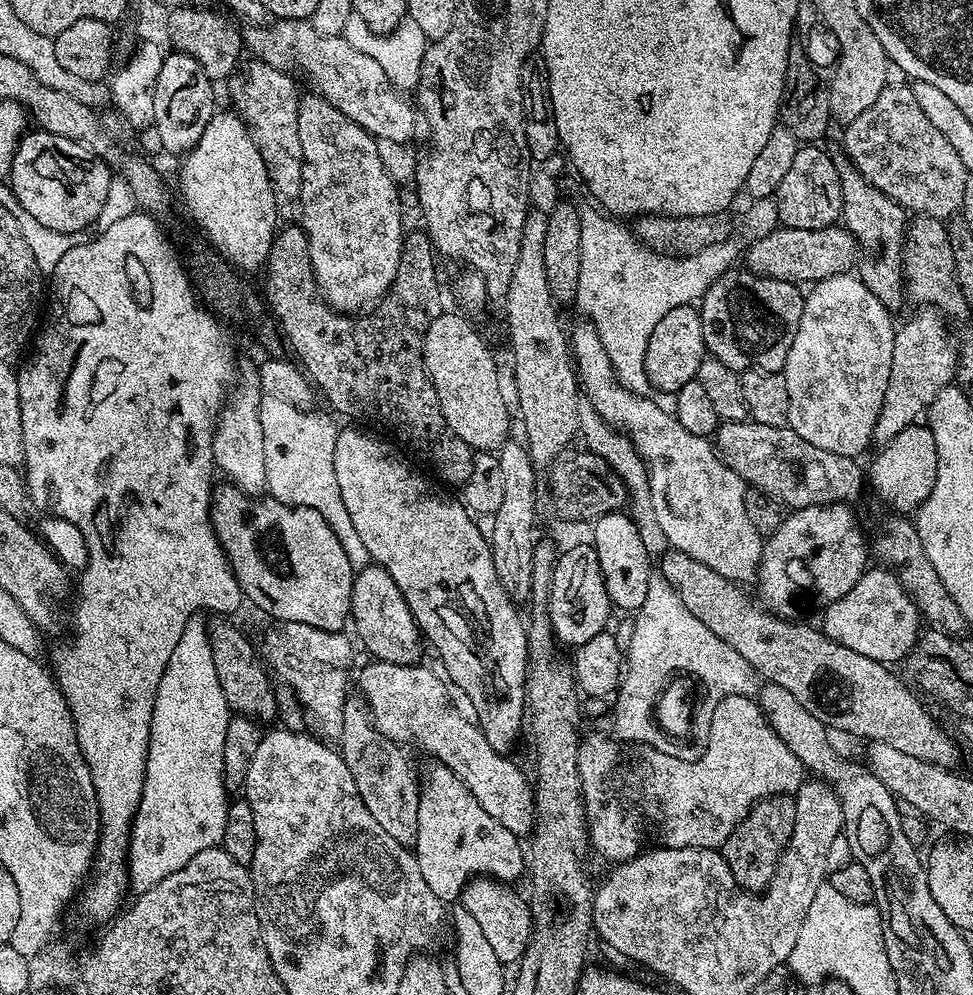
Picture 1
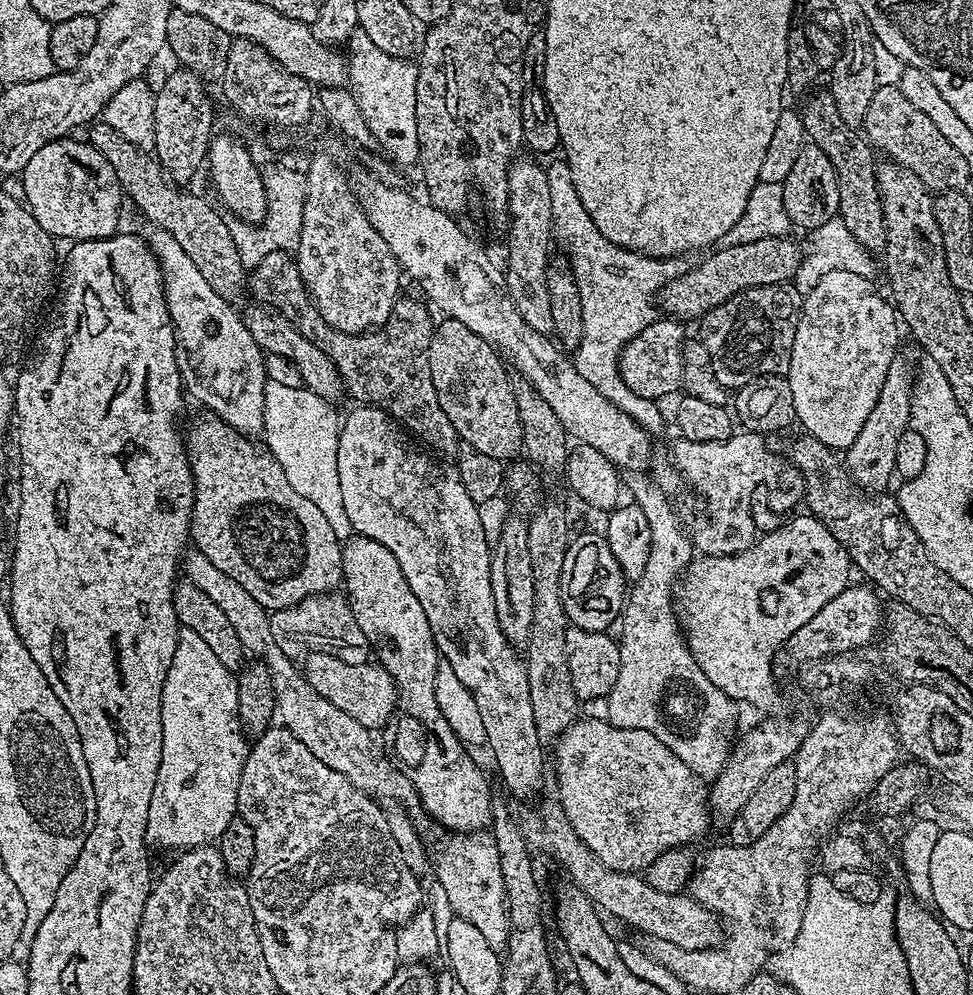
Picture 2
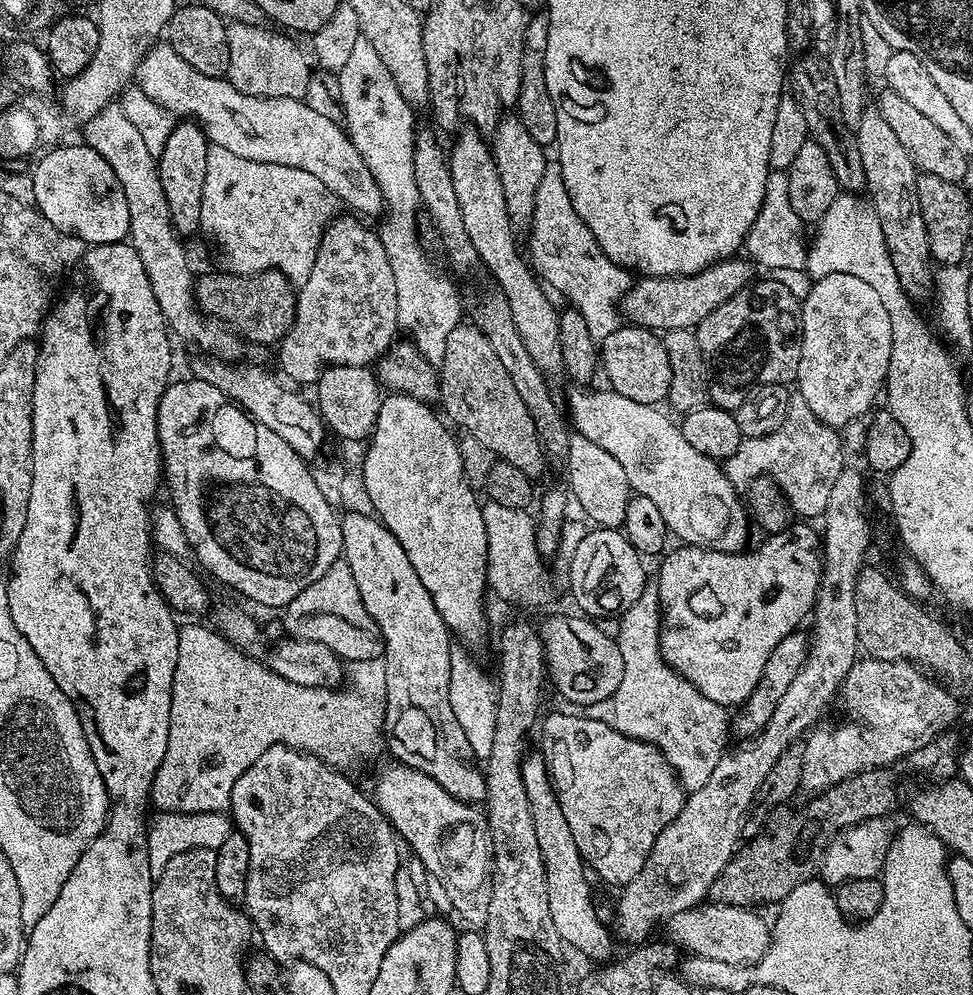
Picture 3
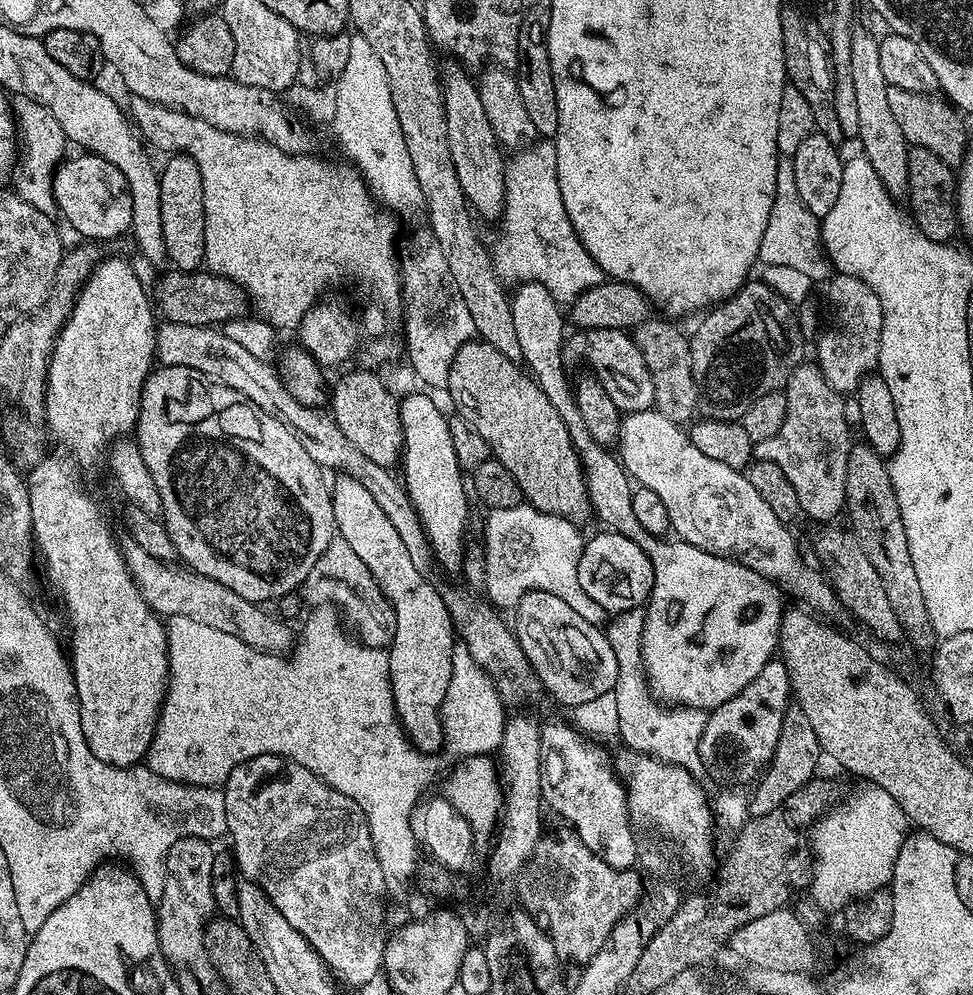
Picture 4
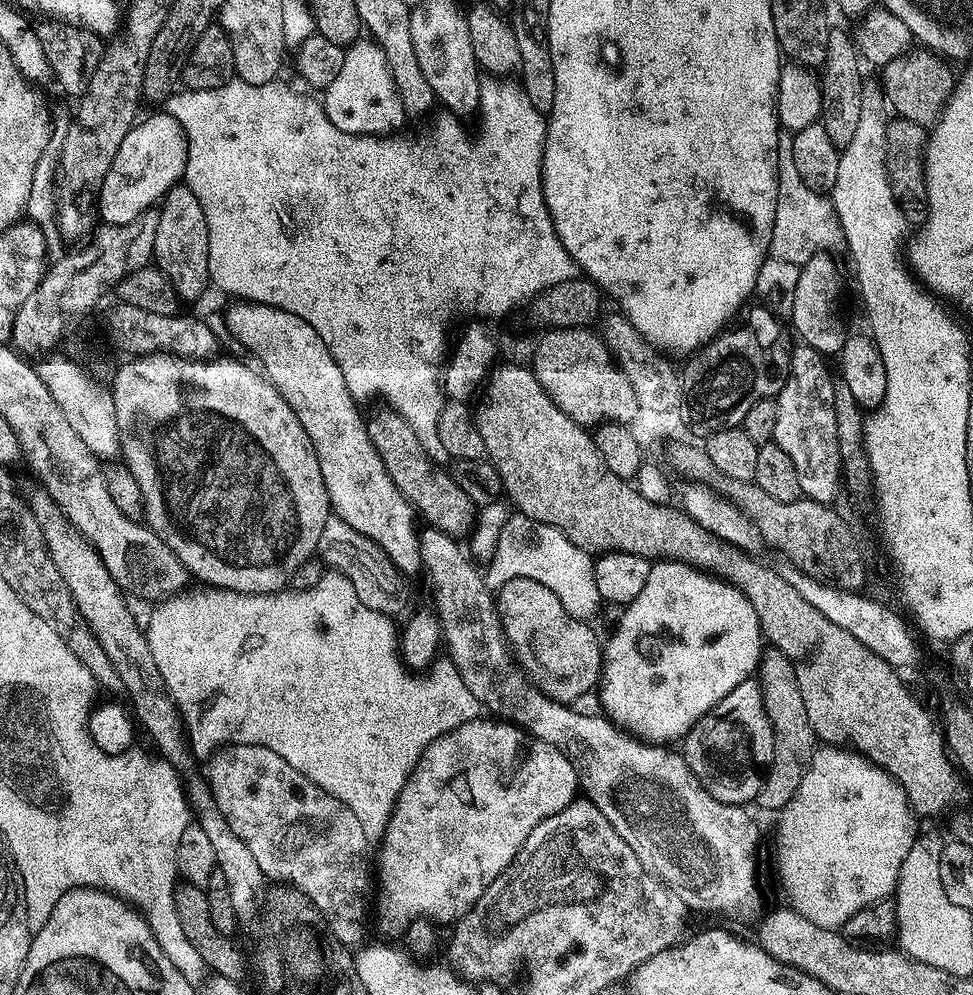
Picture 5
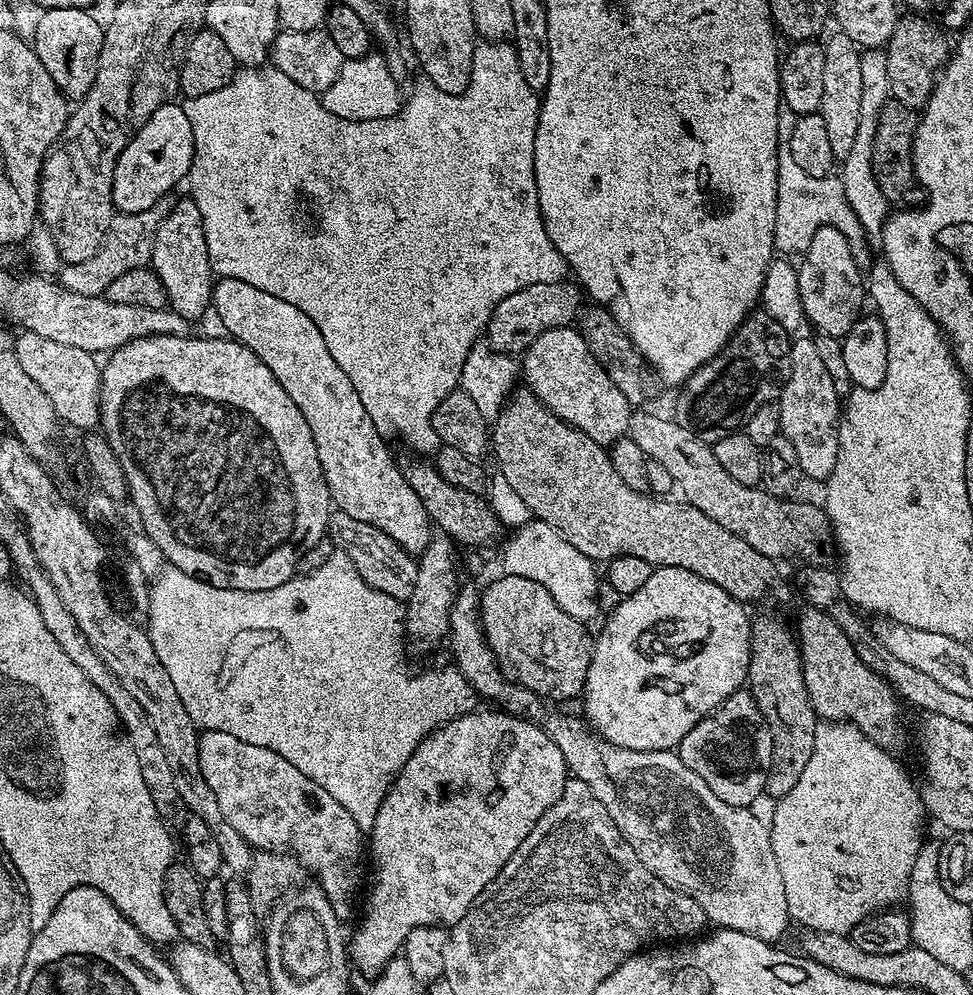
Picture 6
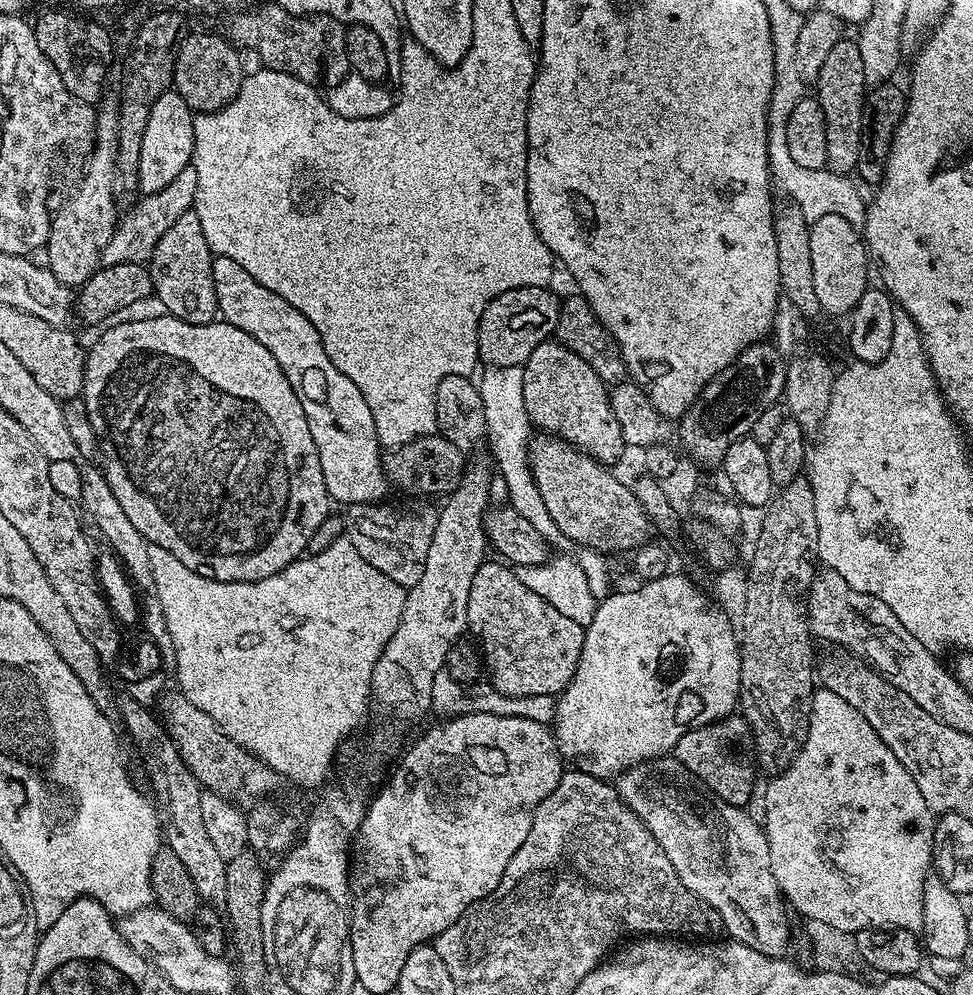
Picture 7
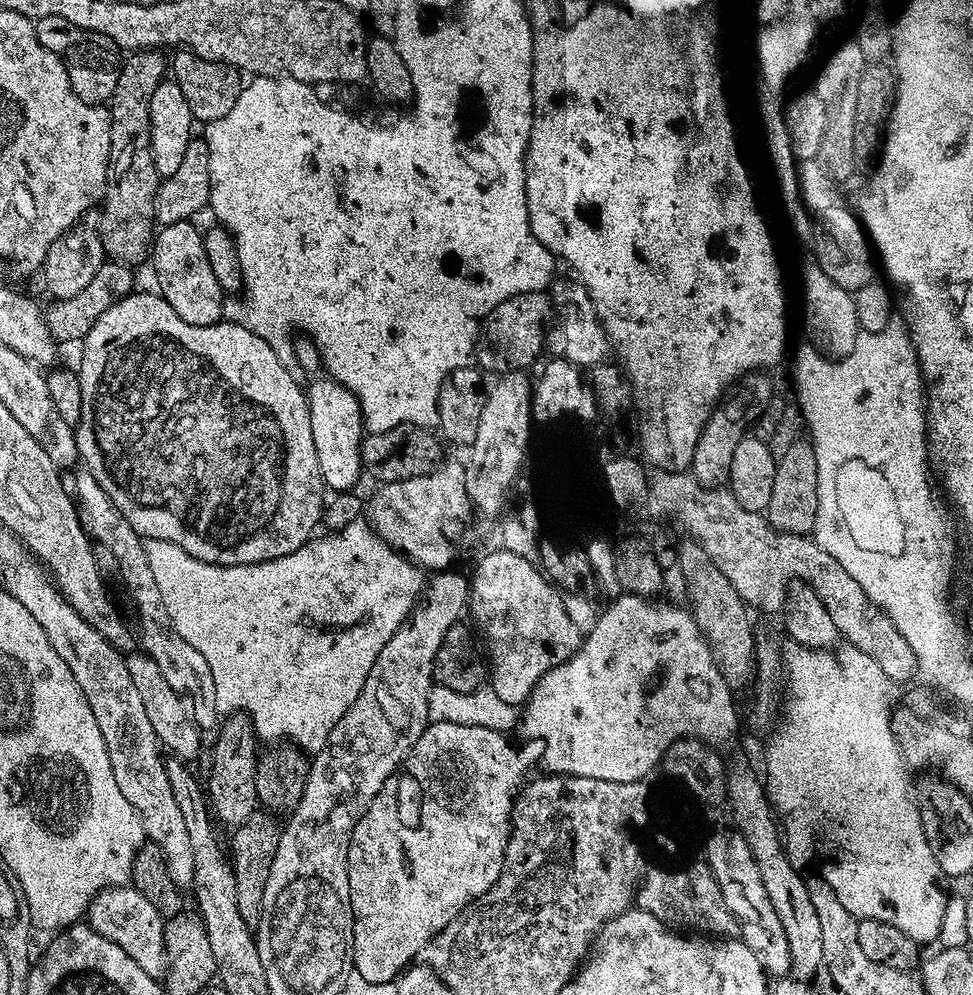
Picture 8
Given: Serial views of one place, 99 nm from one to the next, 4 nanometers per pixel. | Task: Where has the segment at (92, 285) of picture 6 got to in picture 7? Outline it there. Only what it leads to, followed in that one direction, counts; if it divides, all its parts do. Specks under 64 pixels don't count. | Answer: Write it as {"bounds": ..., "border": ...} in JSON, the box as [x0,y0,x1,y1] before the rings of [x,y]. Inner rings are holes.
{"bounds":[100,166,196,266],"border":[[[191,166],[184,168],[170,186],[162,186],[162,190],[149,192],[128,213],[119,217],[116,228],[112,232],[110,242],[106,242],[106,250],[102,250],[100,264],[114,266],[122,262],[144,264],[152,259],[154,246],[158,246],[158,238],[182,218],[182,214],[193,211],[196,203],[196,175]]]}

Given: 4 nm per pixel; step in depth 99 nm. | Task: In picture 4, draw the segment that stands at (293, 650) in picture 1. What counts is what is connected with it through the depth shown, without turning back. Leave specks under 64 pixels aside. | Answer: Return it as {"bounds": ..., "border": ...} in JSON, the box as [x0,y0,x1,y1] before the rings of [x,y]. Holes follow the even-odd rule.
{"bounds":[300,536,397,649],"border":[[[339,536],[333,537],[330,546],[315,562],[314,568],[301,584],[300,593],[309,607],[338,607],[345,621],[354,626],[353,631],[361,643],[371,648],[383,649],[392,643],[397,626],[394,608],[390,606],[384,591],[378,586],[377,580],[370,574],[366,564]]]}

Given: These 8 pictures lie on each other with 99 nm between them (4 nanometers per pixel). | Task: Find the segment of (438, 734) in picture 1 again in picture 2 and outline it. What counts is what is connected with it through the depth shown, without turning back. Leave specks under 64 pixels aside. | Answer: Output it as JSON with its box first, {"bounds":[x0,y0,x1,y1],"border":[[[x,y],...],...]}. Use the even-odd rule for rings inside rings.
{"bounds":[302,650,722,950],"border":[[[312,650],[303,657],[302,671],[310,686],[326,702],[334,702],[338,710],[346,710],[354,722],[362,722],[362,726],[373,730],[387,725],[392,713],[396,711],[396,683],[394,678],[379,663],[347,664],[336,655],[321,650]],[[552,802],[545,808],[526,809],[518,816],[518,823],[529,849],[537,853],[545,852],[560,860],[561,866],[572,878],[571,883],[582,890],[582,894],[586,894],[586,898],[590,898],[597,909],[617,916],[622,923],[645,932],[648,938],[674,942],[674,946],[682,946],[686,950],[706,950],[721,943],[722,921],[716,913],[711,912],[705,904],[692,899],[691,895],[659,892],[648,884],[643,875],[619,872],[603,864],[594,850],[582,842],[558,802]]]}

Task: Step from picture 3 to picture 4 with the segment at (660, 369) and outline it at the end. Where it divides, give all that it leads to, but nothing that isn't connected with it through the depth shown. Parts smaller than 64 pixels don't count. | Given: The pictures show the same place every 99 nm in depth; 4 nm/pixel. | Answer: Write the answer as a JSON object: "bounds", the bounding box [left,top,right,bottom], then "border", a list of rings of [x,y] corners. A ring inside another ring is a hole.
{"bounds":[566,328,655,413],"border":[[[589,328],[573,333],[566,340],[567,355],[588,363],[587,371],[596,376],[621,413],[647,412],[655,405],[654,378],[646,366],[646,358],[642,358],[642,352],[625,329]]]}

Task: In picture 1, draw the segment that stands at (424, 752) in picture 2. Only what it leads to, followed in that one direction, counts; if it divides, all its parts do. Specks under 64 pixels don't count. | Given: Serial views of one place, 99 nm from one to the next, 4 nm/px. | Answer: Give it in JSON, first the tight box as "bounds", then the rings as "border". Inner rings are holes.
{"bounds":[350,562,526,902],"border":[[[375,562],[369,563],[367,568],[361,568],[353,575],[350,624],[356,627],[356,632],[372,660],[415,664],[421,659],[422,633],[414,614],[406,598],[402,598],[402,590],[398,590],[394,578],[390,578],[387,570]],[[432,762],[428,773],[422,776],[422,783],[419,785],[420,801],[418,802],[418,834],[414,845],[414,855],[418,862],[418,870],[422,870],[422,878],[426,886],[434,890],[439,900],[445,902],[456,902],[460,899],[460,892],[468,881],[478,877],[487,876],[501,882],[516,882],[520,875],[526,872],[526,848],[522,845],[521,837],[516,836],[502,822],[490,818],[478,798],[470,794],[470,790],[456,777],[445,764]]]}

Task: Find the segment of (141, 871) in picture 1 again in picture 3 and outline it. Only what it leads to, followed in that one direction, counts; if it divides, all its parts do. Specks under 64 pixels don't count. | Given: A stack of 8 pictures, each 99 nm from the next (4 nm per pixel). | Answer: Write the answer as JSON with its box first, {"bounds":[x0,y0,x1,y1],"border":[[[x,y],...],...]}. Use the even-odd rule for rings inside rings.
{"bounds":[151,622,386,812],"border":[[[188,622],[180,628],[178,638],[178,666],[174,670],[174,682],[172,683],[172,701],[170,702],[170,742],[166,746],[166,758],[162,758],[162,766],[158,766],[158,774],[152,783],[151,803],[162,812],[224,812],[229,807],[232,798],[232,787],[258,757],[266,754],[270,746],[285,744],[287,748],[296,748],[299,752],[308,752],[311,756],[317,756],[322,763],[328,764],[337,770],[349,770],[356,768],[366,760],[372,760],[379,754],[380,748],[385,747],[384,739],[384,687],[386,686],[386,674],[384,673],[383,659],[372,661],[354,661],[346,668],[346,685],[334,688],[307,688],[298,686],[298,682],[286,682],[278,674],[268,669],[268,665],[255,660],[245,652],[233,646],[229,640],[225,640],[219,632],[211,627],[203,628],[200,622]]]}

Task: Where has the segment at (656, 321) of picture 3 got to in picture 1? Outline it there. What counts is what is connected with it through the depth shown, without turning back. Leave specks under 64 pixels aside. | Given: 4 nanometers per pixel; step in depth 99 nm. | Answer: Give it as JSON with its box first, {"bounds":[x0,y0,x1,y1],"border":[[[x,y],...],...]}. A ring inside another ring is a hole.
{"bounds":[746,226,857,286],"border":[[[778,226],[766,238],[751,241],[746,249],[747,271],[756,276],[774,278],[797,286],[808,286],[843,272],[851,273],[857,267],[856,240],[843,226],[822,230],[798,230]]]}

